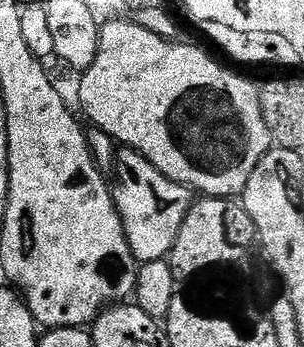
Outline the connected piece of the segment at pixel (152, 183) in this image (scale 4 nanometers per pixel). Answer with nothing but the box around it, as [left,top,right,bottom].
[111,147,195,262]

